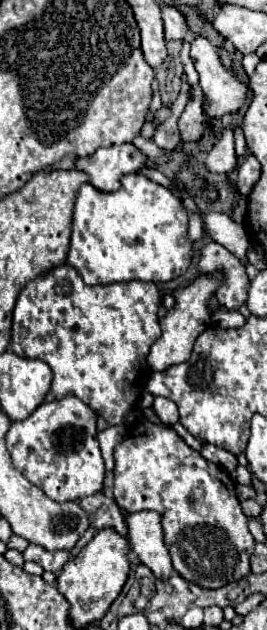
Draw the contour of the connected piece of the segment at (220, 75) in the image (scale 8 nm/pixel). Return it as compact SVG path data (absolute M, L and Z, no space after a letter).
M196 37L192 41L192 51L190 57L194 61L194 67L200 75L200 87L208 99L208 107L204 111L204 115L208 119L222 119L228 113L236 113L238 109L248 105L248 87L242 83L242 79L238 77L238 73L234 69L226 69L222 65L222 59L218 55L218 49L204 37Z

